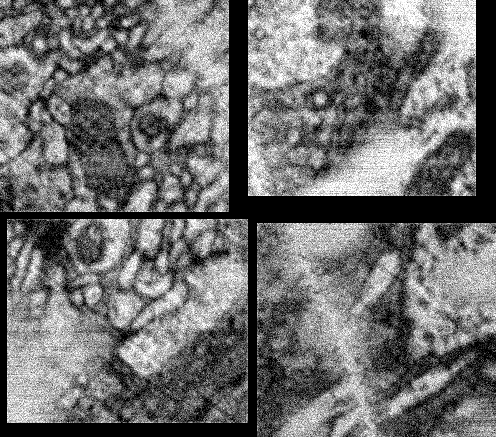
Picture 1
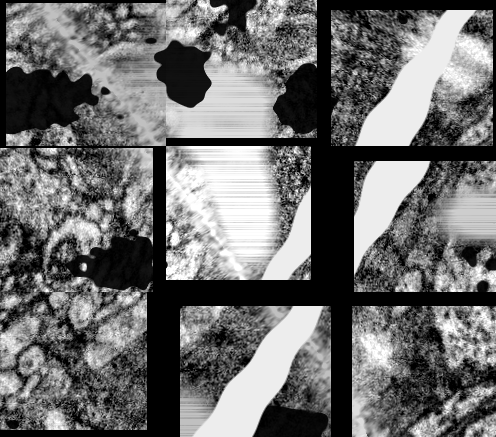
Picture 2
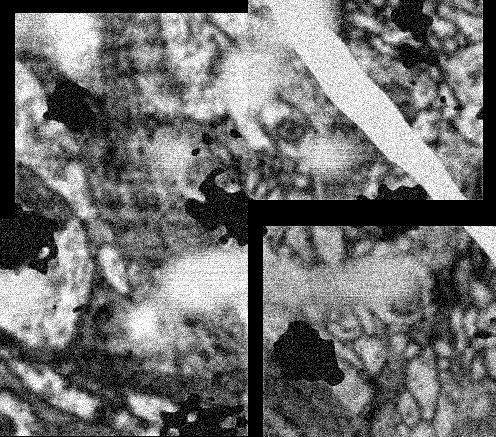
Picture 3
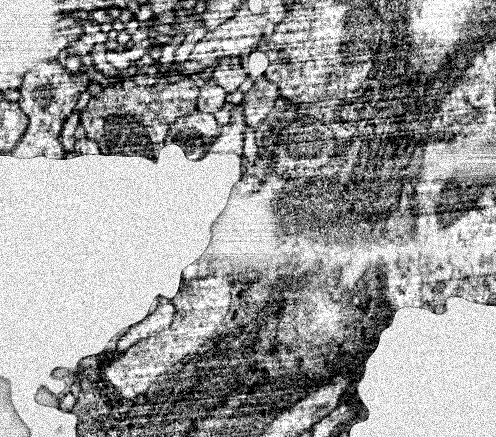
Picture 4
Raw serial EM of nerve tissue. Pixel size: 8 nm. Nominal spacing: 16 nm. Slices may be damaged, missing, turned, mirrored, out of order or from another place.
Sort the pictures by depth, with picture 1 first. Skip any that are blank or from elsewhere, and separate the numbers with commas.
1, 4, 3, 2

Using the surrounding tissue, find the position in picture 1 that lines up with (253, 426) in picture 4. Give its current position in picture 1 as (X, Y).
(270, 422)

